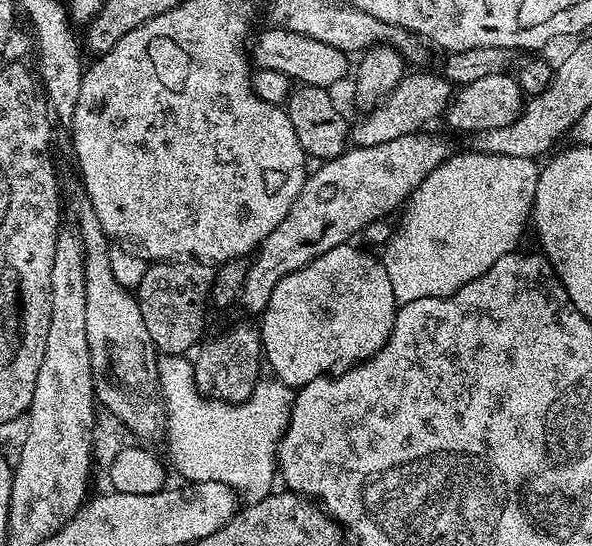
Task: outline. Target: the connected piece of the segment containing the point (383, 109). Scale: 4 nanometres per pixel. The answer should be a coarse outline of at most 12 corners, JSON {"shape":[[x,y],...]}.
{"shape":[[406,74],[387,98],[352,124],[367,147],[420,132],[447,111],[442,76]]}

